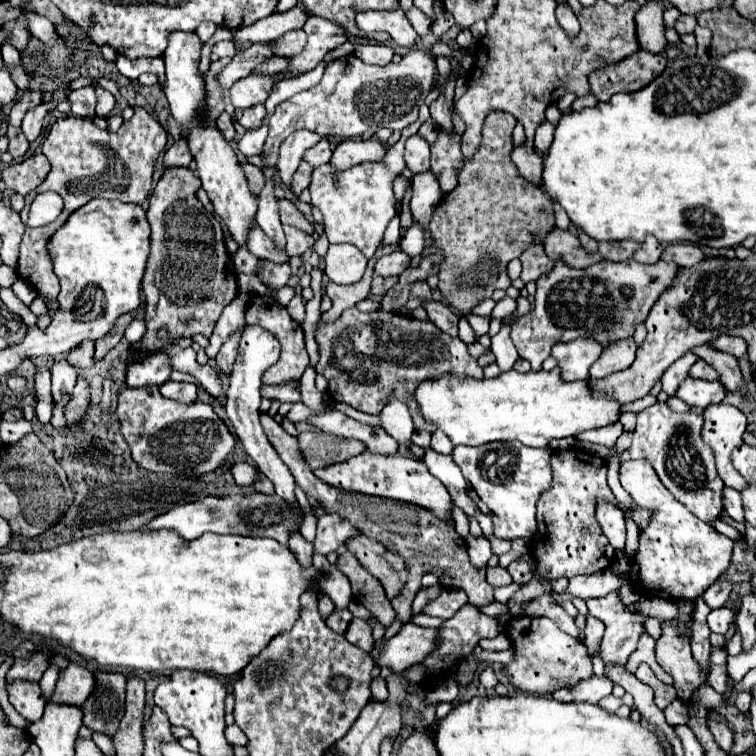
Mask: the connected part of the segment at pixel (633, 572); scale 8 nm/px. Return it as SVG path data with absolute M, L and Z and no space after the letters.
M649 460L623 462L619 470L619 480L621 486L631 494L635 504L639 504L641 508L651 508L653 512L647 528L639 536L639 550L629 574L625 578L615 578L615 572L611 568L605 568L597 574L575 576L569 580L569 588L565 594L553 594L553 602L571 600L571 596L579 596L583 600L601 598L615 588L621 588L623 584L629 584L647 596L659 596L663 600L693 600L701 596L727 570L733 540L723 534L715 534L711 526L689 514L689 510L685 510L661 484L653 466L649 466Z

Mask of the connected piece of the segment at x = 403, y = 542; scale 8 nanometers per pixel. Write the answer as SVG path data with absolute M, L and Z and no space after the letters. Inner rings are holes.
M261 412L259 416L261 416L261 426L263 426L269 442L273 444L273 448L277 450L281 460L289 466L289 470L295 476L295 482L299 484L299 488L311 500L315 500L327 514L339 514L341 518L349 520L361 534L365 534L369 538L377 538L387 550L391 550L393 554L397 554L405 560L405 568L407 568L407 574L409 574L407 584L403 586L401 594L391 600L391 606L397 612L397 618L401 622L409 622L409 618L411 618L411 602L413 602L413 598L415 598L415 594L421 586L421 576L425 572L437 574L441 586L445 586L445 588L463 590L469 596L469 602L477 608L483 608L483 606L493 602L493 586L485 578L487 568L475 568L469 562L465 540L455 532L451 518L441 520L431 510L425 510L421 506L413 506L413 504L399 502L399 500L367 496L367 494L355 494L355 492L333 488L333 486L317 480L313 476L311 468L307 466L307 462L301 458L297 438L289 436L283 430L283 426L279 422L275 422L273 416L269 416L265 412Z

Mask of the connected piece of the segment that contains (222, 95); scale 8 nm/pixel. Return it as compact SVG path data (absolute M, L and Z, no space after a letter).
M221 58L217 62L211 62L209 72L205 74L205 84L207 84L207 112L211 118L217 118L221 112L225 112L227 104L229 104L229 90L221 90L221 86L217 86L217 74L231 62L231 58Z

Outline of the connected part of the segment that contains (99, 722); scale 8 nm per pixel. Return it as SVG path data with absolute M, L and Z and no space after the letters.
M95 672L97 688L83 706L83 724L93 732L115 734L125 714L125 676Z

